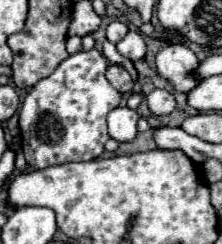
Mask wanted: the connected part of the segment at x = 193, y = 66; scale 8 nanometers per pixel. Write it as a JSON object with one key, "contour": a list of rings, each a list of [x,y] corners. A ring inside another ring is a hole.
{"contour":[[[167,45],[157,53],[157,73],[171,83],[171,87],[179,93],[189,93],[193,87],[197,87],[197,77],[193,71],[197,71],[197,55],[187,45]]]}

